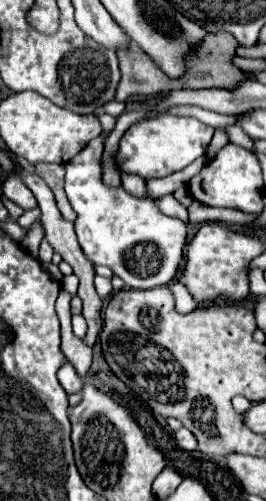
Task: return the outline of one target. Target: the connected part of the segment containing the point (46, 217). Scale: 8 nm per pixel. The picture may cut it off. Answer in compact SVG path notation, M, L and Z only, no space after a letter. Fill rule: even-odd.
M24 174L24 182L26 182L26 186L34 192L36 200L38 200L38 206L40 206L40 210L42 210L42 224L44 224L44 230L46 230L46 240L52 244L52 248L54 248L56 252L60 252L62 260L68 262L68 264L74 268L74 274L80 278L78 296L80 296L82 302L84 302L82 316L84 316L86 322L88 322L88 334L86 334L84 340L86 340L90 346L94 346L96 336L98 336L98 332L100 332L100 328L102 328L102 316L100 316L100 312L102 312L102 300L100 300L100 296L98 296L96 290L94 290L94 264L88 262L88 258L84 258L84 252L80 250L80 244L78 244L78 240L76 240L74 224L62 218L60 210L56 208L54 194L52 194L52 190L48 188L48 184L46 184L40 176L36 176L36 174Z

